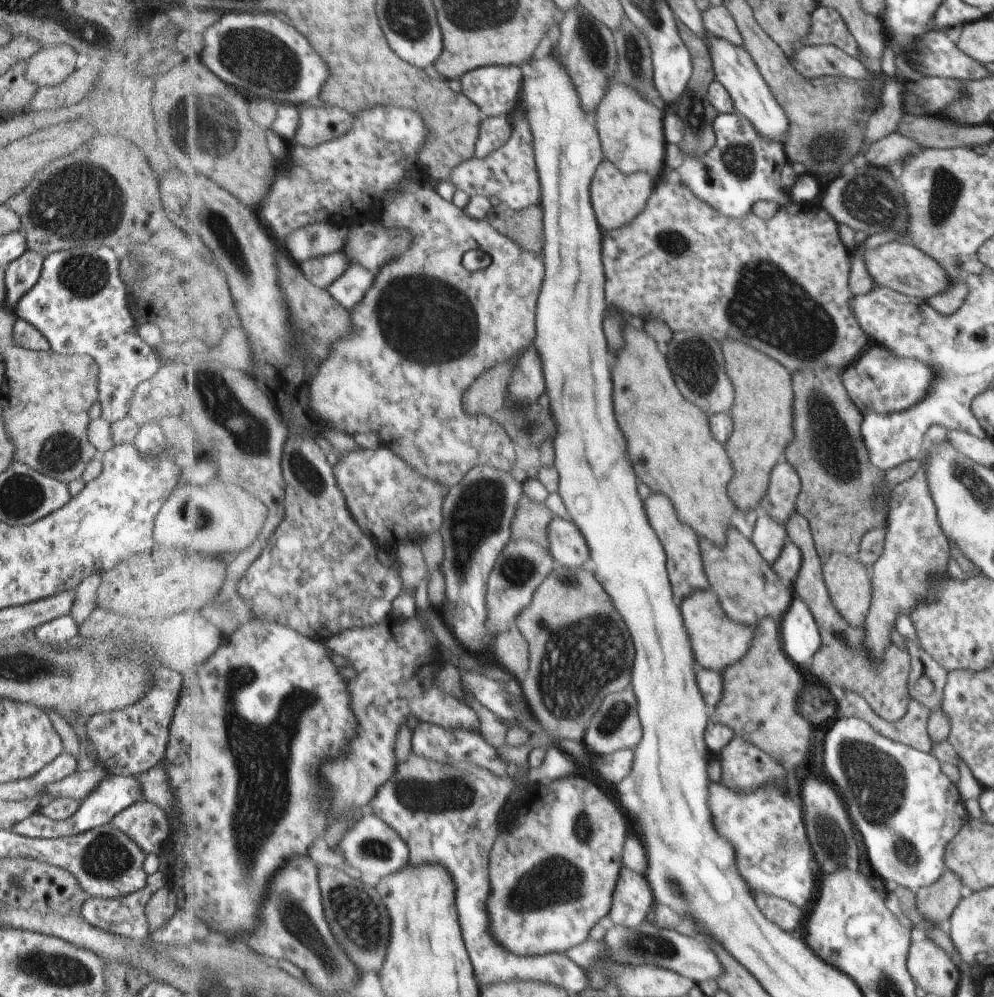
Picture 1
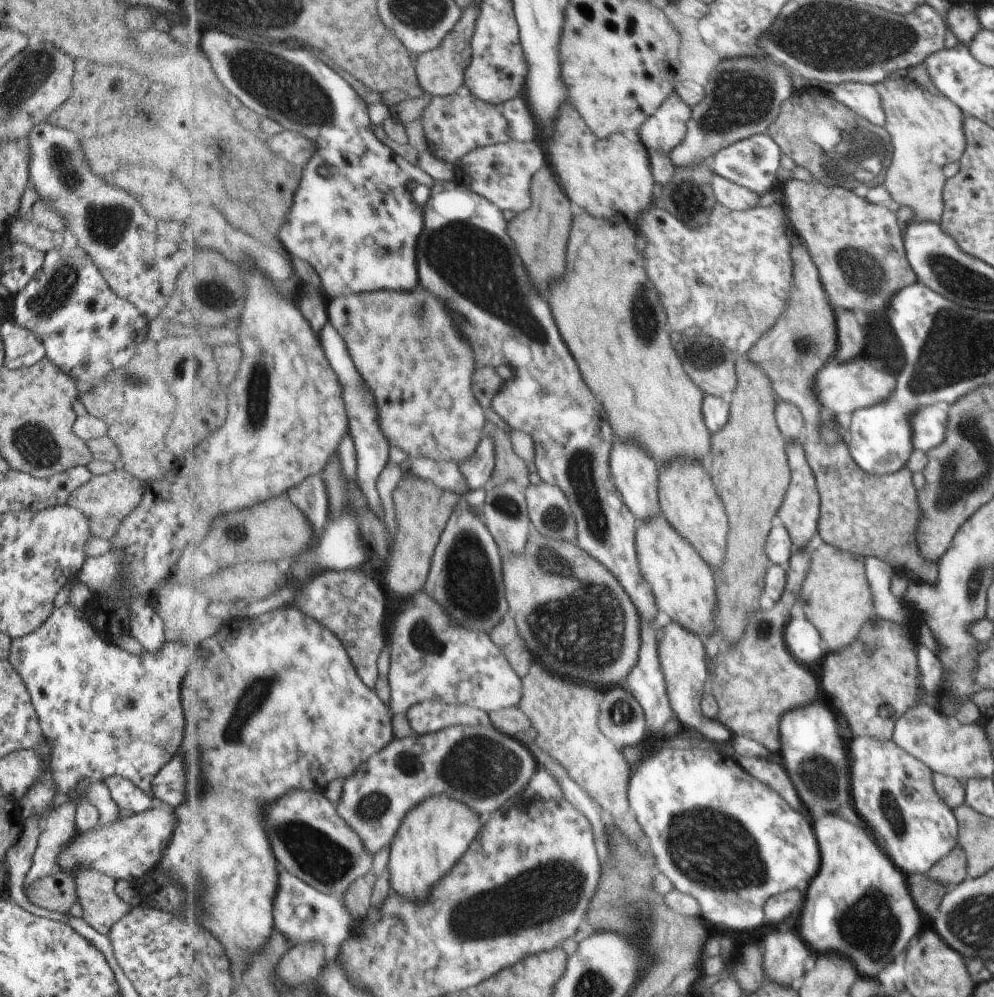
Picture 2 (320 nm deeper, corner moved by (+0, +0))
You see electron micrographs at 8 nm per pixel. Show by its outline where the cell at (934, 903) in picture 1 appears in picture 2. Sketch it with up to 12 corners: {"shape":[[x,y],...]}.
{"shape":[[959,845],[927,872],[951,888],[966,876],[966,853]]}

